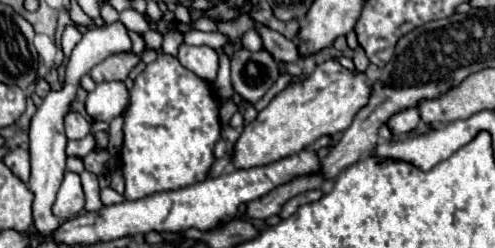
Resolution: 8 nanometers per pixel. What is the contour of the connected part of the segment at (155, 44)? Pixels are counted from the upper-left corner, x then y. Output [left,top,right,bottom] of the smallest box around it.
[143,30,163,50]

